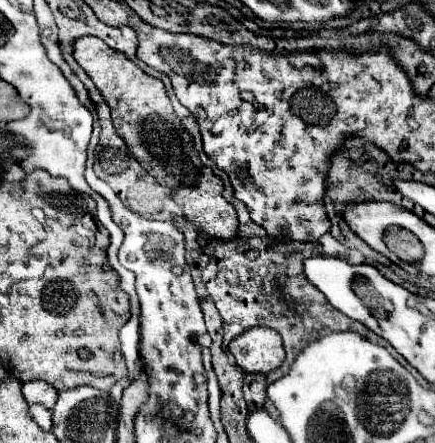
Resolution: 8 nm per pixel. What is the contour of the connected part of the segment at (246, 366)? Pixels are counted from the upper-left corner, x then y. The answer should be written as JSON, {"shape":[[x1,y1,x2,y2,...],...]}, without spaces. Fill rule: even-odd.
{"shape":[[249,328,229,344,229,352,235,356,237,366,243,372,271,372,281,366,285,350,281,338,271,328]]}

